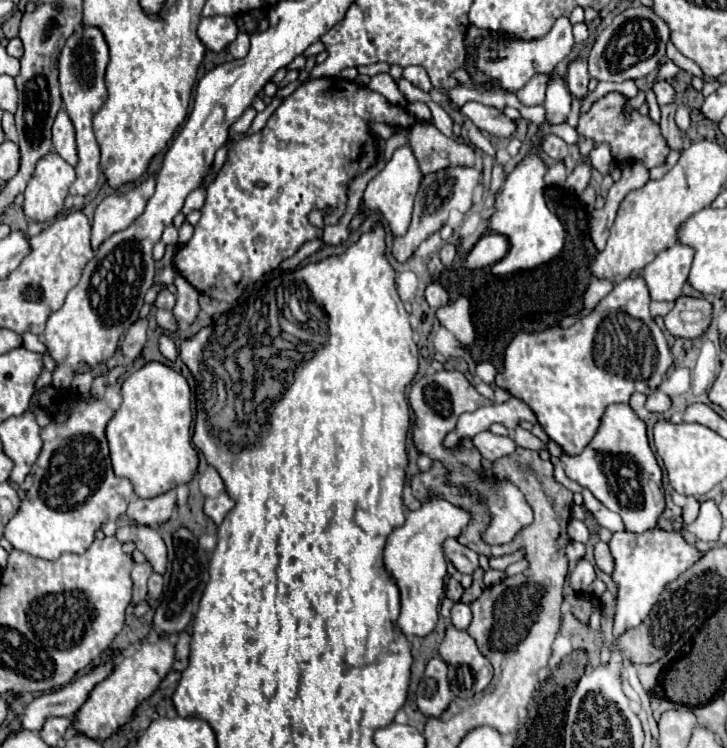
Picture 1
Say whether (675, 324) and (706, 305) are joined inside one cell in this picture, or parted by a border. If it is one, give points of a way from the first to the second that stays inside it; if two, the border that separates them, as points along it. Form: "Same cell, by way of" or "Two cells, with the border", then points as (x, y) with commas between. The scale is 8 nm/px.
Same cell, by way of (681, 331), (697, 327)

